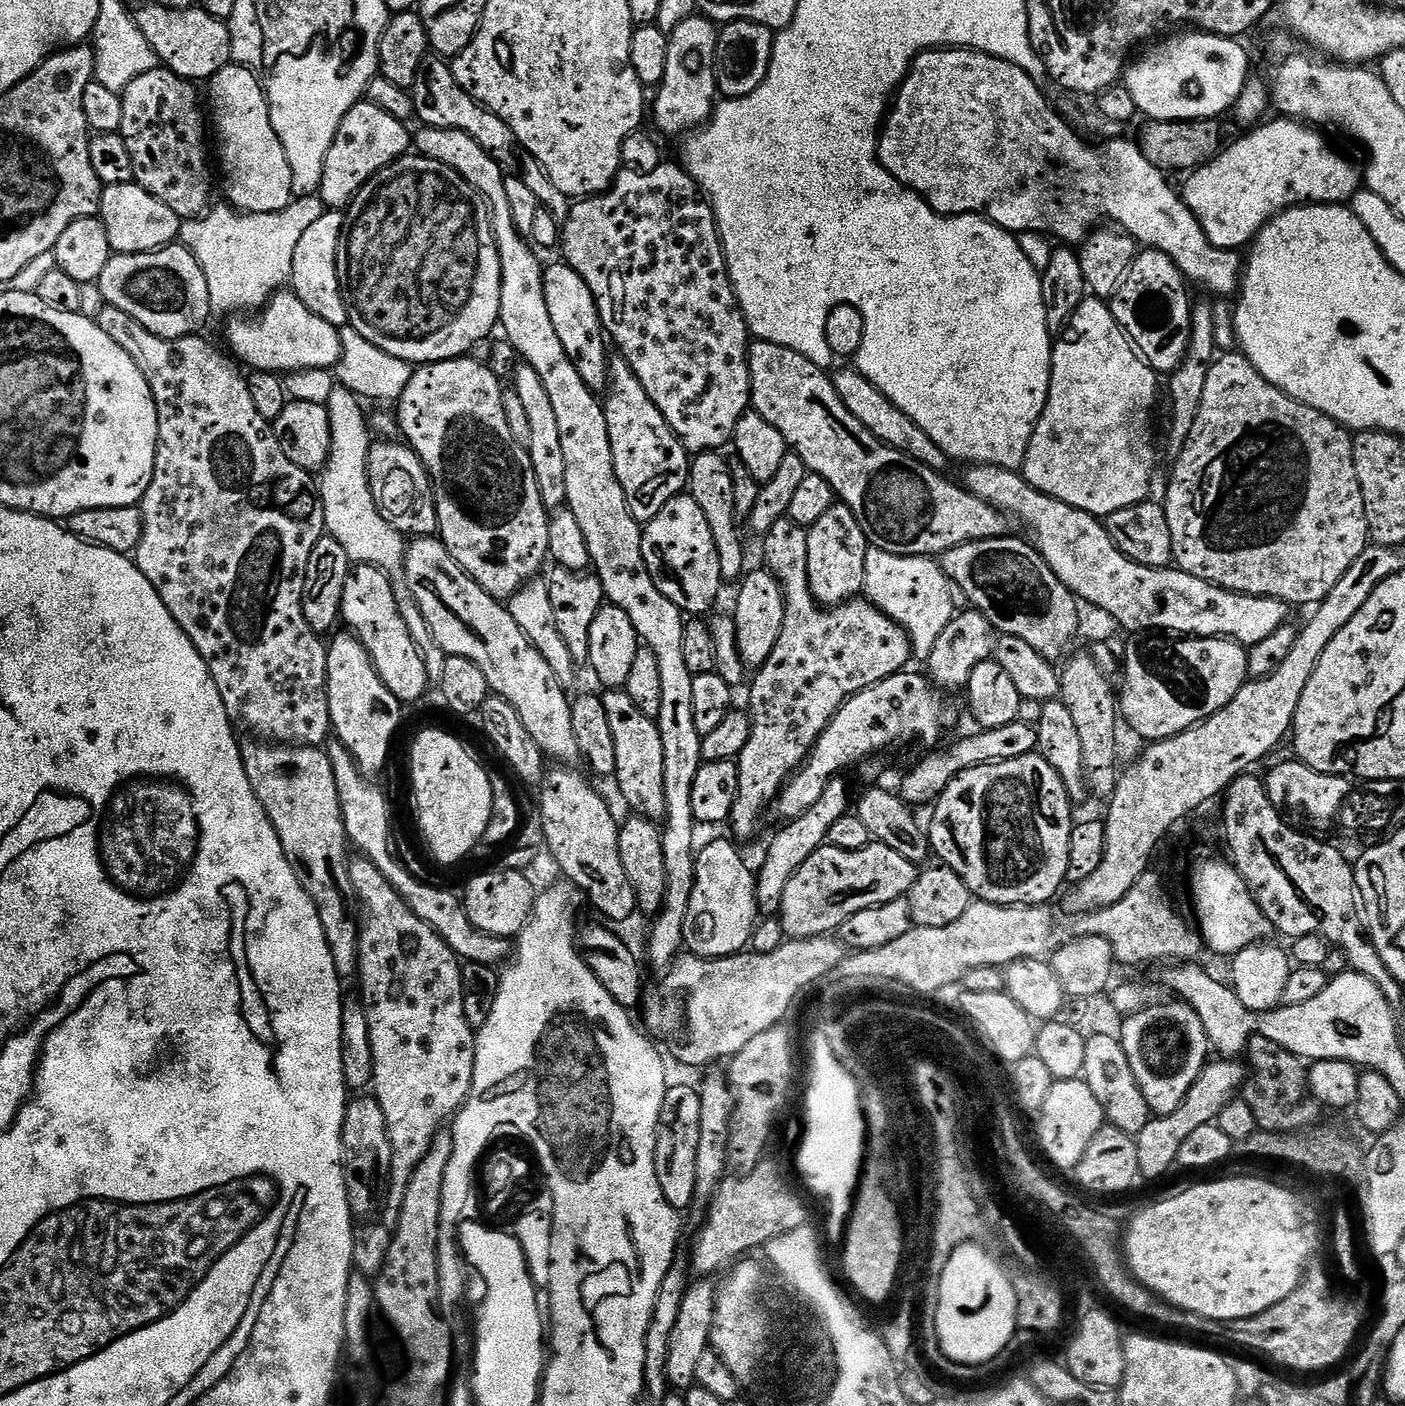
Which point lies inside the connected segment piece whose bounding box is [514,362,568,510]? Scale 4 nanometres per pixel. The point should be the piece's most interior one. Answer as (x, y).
(545, 447)

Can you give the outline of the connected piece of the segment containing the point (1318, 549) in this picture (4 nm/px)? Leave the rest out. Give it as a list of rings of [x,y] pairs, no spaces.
[[[1228,350],[1217,355],[1212,363],[1210,375],[1206,377],[1206,390],[1202,393],[1202,406],[1198,410],[1198,419],[1194,422],[1194,430],[1190,430],[1190,438],[1186,438],[1186,446],[1182,454],[1171,465],[1172,477],[1168,480],[1168,493],[1162,497],[1166,522],[1170,522],[1170,538],[1172,539],[1172,558],[1175,567],[1186,574],[1194,574],[1194,578],[1202,578],[1219,588],[1231,592],[1241,592],[1247,596],[1265,596],[1282,601],[1283,604],[1309,604],[1315,606],[1338,586],[1338,578],[1354,566],[1358,554],[1366,550],[1370,543],[1368,523],[1366,522],[1366,506],[1362,502],[1362,490],[1358,486],[1358,474],[1354,474],[1354,454],[1352,453],[1352,436],[1349,429],[1331,420],[1326,414],[1290,398],[1282,390],[1278,390],[1248,361],[1247,356],[1236,350]]]

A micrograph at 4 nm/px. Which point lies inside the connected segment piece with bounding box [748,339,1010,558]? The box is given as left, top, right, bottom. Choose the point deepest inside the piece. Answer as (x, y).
(904, 507)

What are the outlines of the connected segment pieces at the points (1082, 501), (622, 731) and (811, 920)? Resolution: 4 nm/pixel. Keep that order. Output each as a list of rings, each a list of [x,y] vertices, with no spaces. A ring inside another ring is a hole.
[[[1085,298],[1052,345],[1050,390],[1026,450],[1024,479],[1042,494],[1097,518],[1106,518],[1114,510],[1126,510],[1126,506],[1149,499],[1156,452],[1158,456],[1158,444],[1156,448],[1152,441],[1152,411],[1156,408],[1156,395],[1162,392],[1156,380],[1158,373],[1140,359],[1122,326],[1118,326],[1111,307],[1105,301]]]
[[[622,690],[605,691],[603,698],[610,731],[614,733],[614,751],[618,754],[614,783],[620,787],[620,796],[632,807],[635,815],[645,816],[647,820],[663,821],[666,816],[666,778],[659,723],[646,718],[646,714],[634,706],[630,694]]]
[[[870,842],[862,850],[838,850],[823,846],[786,883],[778,913],[785,937],[793,940],[835,933],[858,910],[907,897],[916,881],[917,865],[890,846]]]

